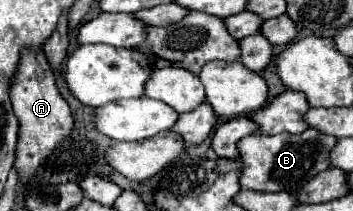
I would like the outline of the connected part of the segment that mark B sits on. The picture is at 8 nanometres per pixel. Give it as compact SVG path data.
M306 129L300 135L248 135L242 137L238 141L238 153L240 153L240 161L242 161L242 169L240 169L240 187L242 189L252 189L252 191L288 191L294 193L294 189L300 189L310 177L318 175L320 171L330 167L330 149L334 147L334 139L330 135L318 133L316 129Z

